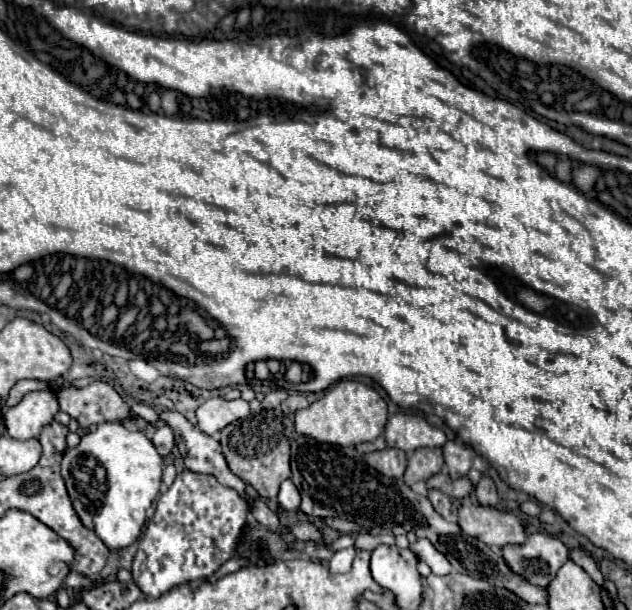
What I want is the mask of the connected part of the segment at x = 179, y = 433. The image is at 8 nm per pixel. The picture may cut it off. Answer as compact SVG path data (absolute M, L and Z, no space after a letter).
M162 411L162 413L160 413L160 419L164 419L164 421L172 427L172 431L174 431L174 435L176 435L176 443L178 443L180 455L184 457L184 463L186 463L186 467L188 467L190 471L214 475L222 485L226 485L226 487L238 491L238 495L244 497L246 503L248 503L250 507L254 507L254 503L256 503L254 497L248 495L246 483L244 483L242 479L238 479L238 477L228 469L228 465L226 465L226 461L224 461L224 455L222 455L222 447L220 447L218 441L214 441L210 435L202 433L200 429L196 429L196 427L194 427L186 417L182 417L180 413L174 413L174 411Z

